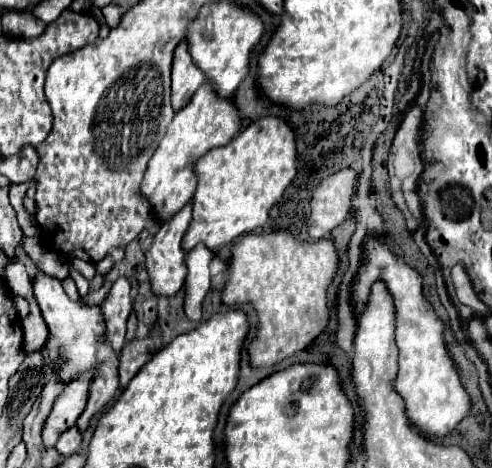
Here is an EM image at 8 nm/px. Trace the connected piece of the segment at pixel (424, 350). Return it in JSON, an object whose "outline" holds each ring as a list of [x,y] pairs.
{"outline":[[[377,233],[367,235],[365,249],[365,267],[353,279],[355,313],[361,315],[365,311],[371,295],[371,285],[383,281],[389,295],[393,297],[397,321],[395,341],[399,345],[399,373],[395,379],[395,391],[403,397],[407,417],[413,425],[417,425],[425,433],[447,435],[469,413],[471,399],[459,383],[459,373],[443,343],[443,323],[441,319],[437,319],[433,307],[423,297],[419,273],[403,263],[399,257],[395,257]]]}

